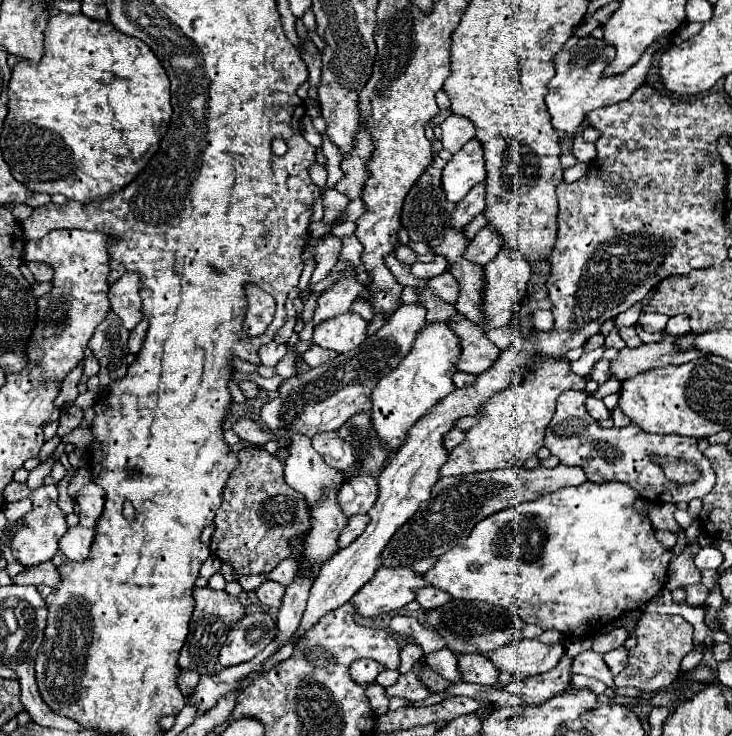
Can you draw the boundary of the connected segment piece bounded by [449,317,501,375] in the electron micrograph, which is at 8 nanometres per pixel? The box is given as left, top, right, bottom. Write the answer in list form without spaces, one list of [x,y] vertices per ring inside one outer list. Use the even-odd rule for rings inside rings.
[[[459,317],[459,319],[453,319],[449,327],[461,339],[461,347],[463,347],[461,359],[457,363],[459,371],[481,375],[501,355],[499,347],[493,341],[489,341],[479,327],[471,325],[471,321]]]

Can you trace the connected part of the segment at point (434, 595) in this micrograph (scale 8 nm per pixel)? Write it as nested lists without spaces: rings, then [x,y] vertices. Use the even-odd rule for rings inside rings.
[[[423,587],[423,589],[417,589],[417,597],[419,605],[425,609],[425,611],[431,611],[431,609],[439,609],[443,607],[447,601],[451,601],[451,595],[449,593],[443,593],[441,589],[433,589],[433,587]]]

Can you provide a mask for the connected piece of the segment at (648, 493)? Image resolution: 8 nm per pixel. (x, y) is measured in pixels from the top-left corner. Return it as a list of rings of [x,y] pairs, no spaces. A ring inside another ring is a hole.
[[[567,389],[557,399],[557,411],[555,417],[549,423],[549,429],[545,433],[545,447],[561,459],[563,465],[579,465],[585,469],[587,479],[601,483],[601,481],[621,481],[631,485],[641,493],[641,497],[649,503],[679,503],[679,501],[691,501],[693,497],[707,495],[715,485],[715,473],[711,469],[709,459],[697,449],[697,439],[693,437],[679,437],[679,435],[653,435],[643,433],[637,425],[621,427],[621,429],[601,429],[595,419],[583,409],[583,401],[587,401],[587,391],[575,391]],[[653,457],[675,457],[683,461],[691,461],[699,467],[699,481],[695,485],[673,485],[673,481],[667,481],[667,475],[663,473],[663,467],[653,461]]]

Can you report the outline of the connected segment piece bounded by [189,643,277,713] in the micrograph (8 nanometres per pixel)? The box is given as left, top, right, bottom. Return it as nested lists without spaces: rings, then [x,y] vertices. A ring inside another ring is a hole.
[[[271,643],[255,659],[251,659],[247,663],[227,667],[227,669],[219,669],[219,671],[215,671],[211,675],[201,675],[201,681],[199,681],[197,689],[193,691],[193,695],[189,697],[189,701],[199,707],[199,713],[211,709],[221,695],[225,695],[225,693],[233,691],[235,687],[239,687],[239,681],[245,675],[249,675],[251,671],[255,671],[275,651],[277,651],[277,643]]]

